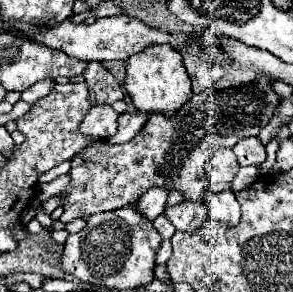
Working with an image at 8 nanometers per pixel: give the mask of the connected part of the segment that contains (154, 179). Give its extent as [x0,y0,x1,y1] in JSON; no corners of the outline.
[61,78,265,224]

